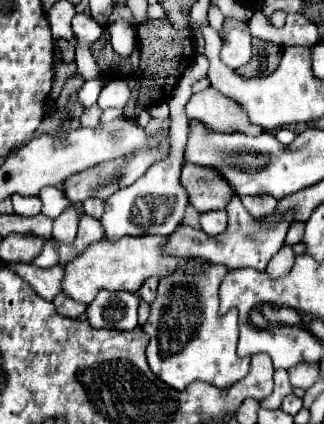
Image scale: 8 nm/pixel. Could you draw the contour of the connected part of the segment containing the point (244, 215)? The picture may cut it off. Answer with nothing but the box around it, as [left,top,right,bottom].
[165,196,295,272]

